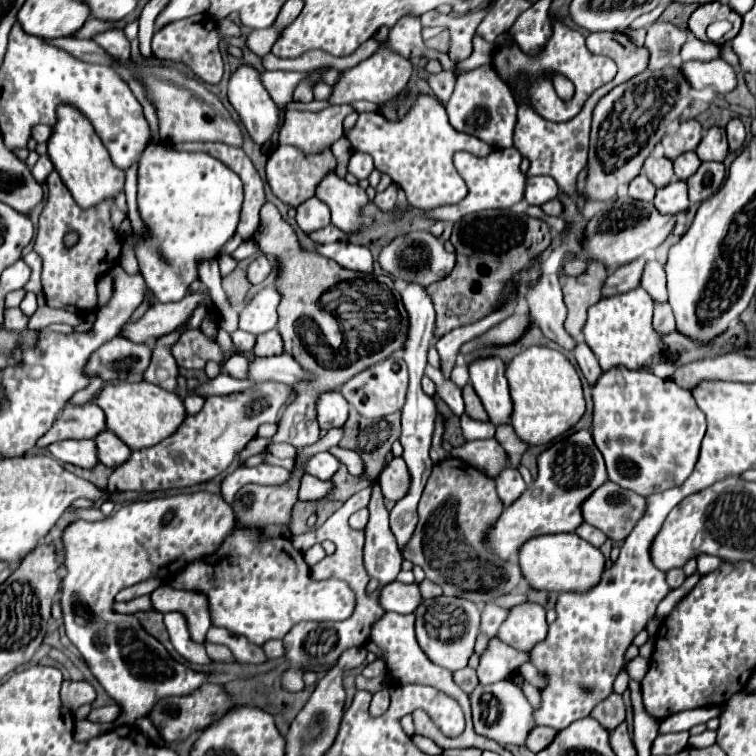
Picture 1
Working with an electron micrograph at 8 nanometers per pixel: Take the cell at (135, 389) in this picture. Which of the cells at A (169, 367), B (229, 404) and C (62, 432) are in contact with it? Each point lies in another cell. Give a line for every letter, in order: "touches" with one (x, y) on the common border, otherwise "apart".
A: touches (159, 385)
B: touches (163, 439)
C: touches (103, 412)

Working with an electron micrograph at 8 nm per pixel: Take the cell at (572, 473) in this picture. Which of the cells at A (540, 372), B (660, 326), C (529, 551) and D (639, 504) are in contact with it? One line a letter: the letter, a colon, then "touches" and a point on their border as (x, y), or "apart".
A: touches (561, 436)
B: apart
C: touches (537, 536)
D: touches (588, 498)

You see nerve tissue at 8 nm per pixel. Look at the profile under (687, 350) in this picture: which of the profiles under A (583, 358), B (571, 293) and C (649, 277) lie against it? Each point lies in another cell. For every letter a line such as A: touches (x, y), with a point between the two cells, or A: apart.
A: touches (593, 354)
B: touches (586, 316)
C: touches (648, 293)

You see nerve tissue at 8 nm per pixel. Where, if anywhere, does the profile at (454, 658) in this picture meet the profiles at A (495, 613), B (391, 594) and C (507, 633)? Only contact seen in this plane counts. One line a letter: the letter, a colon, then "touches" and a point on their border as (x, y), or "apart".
A: touches (480, 620)
B: touches (418, 606)
C: apart

